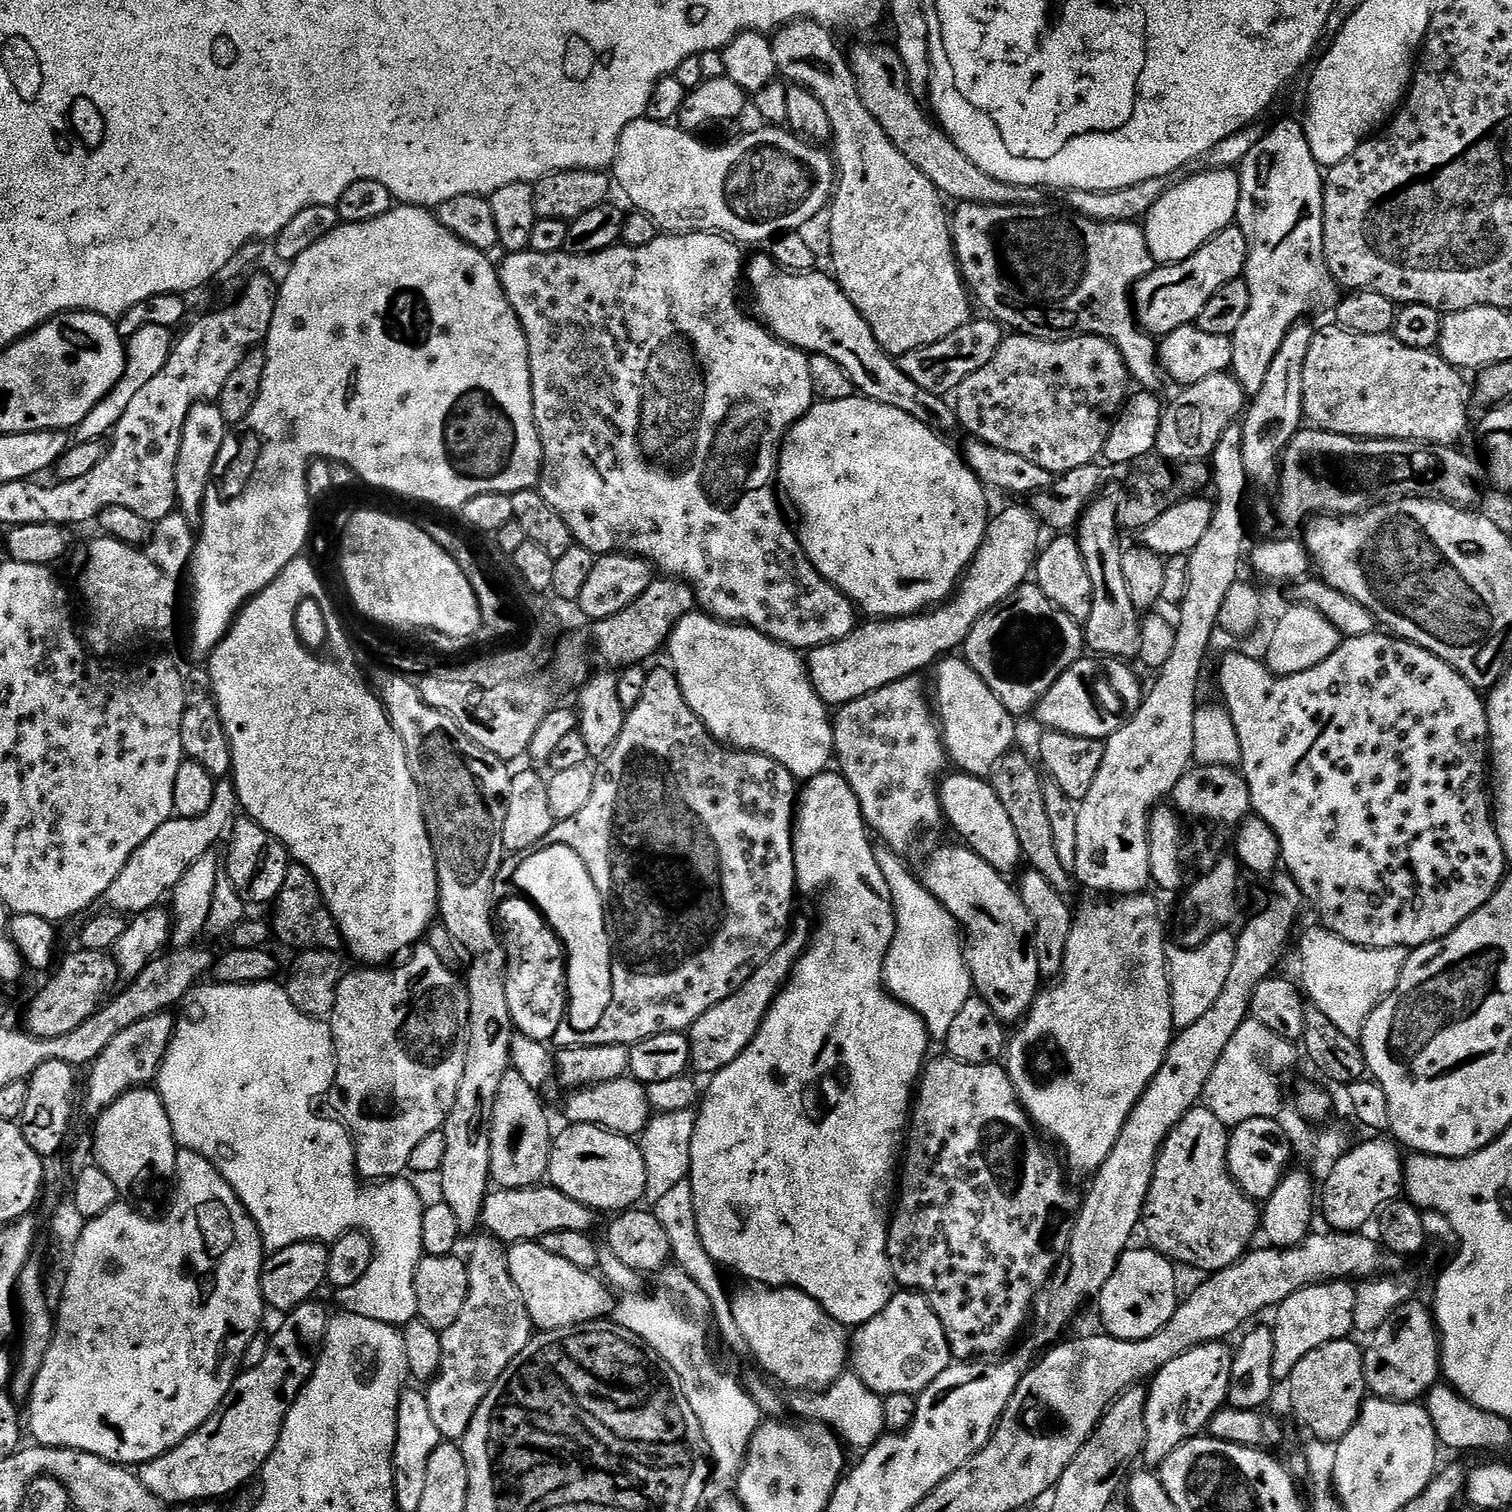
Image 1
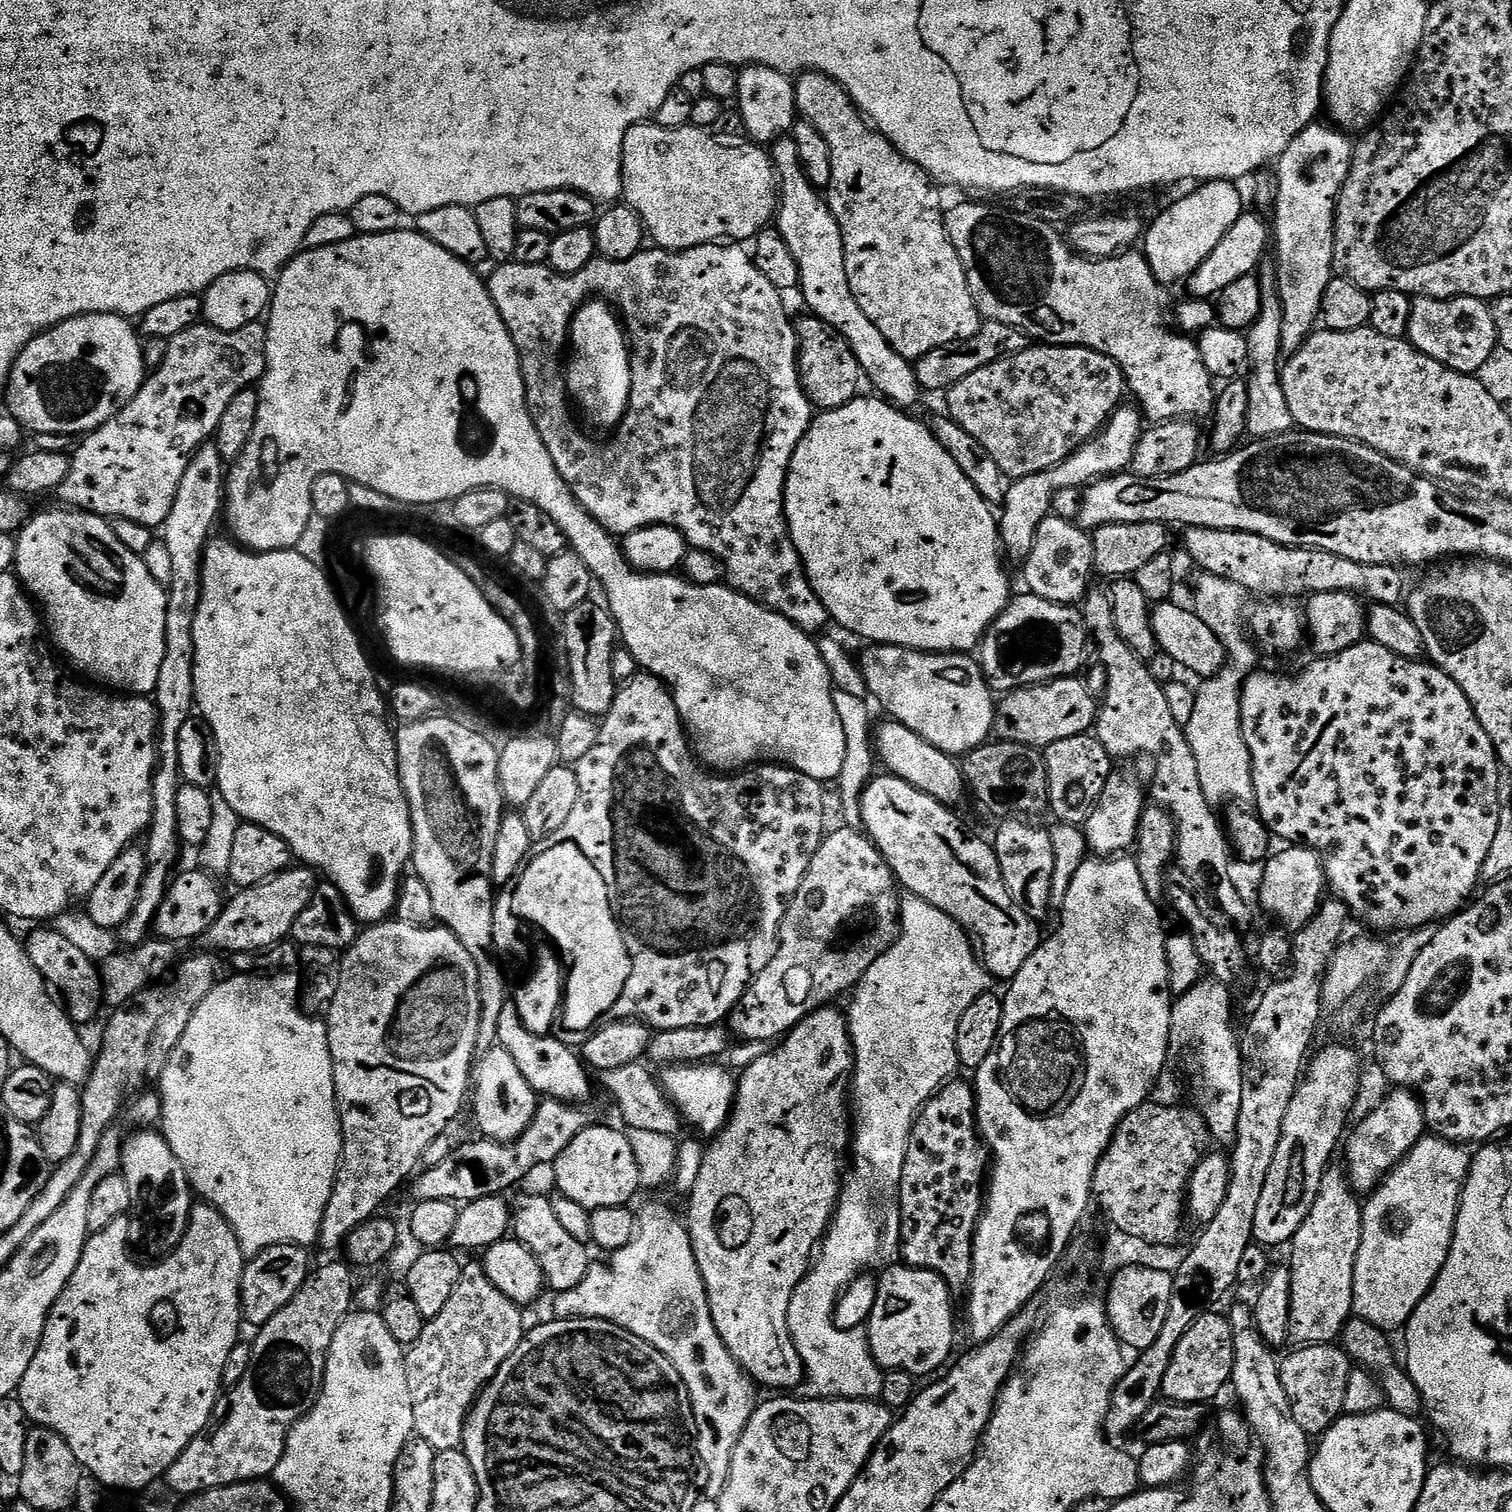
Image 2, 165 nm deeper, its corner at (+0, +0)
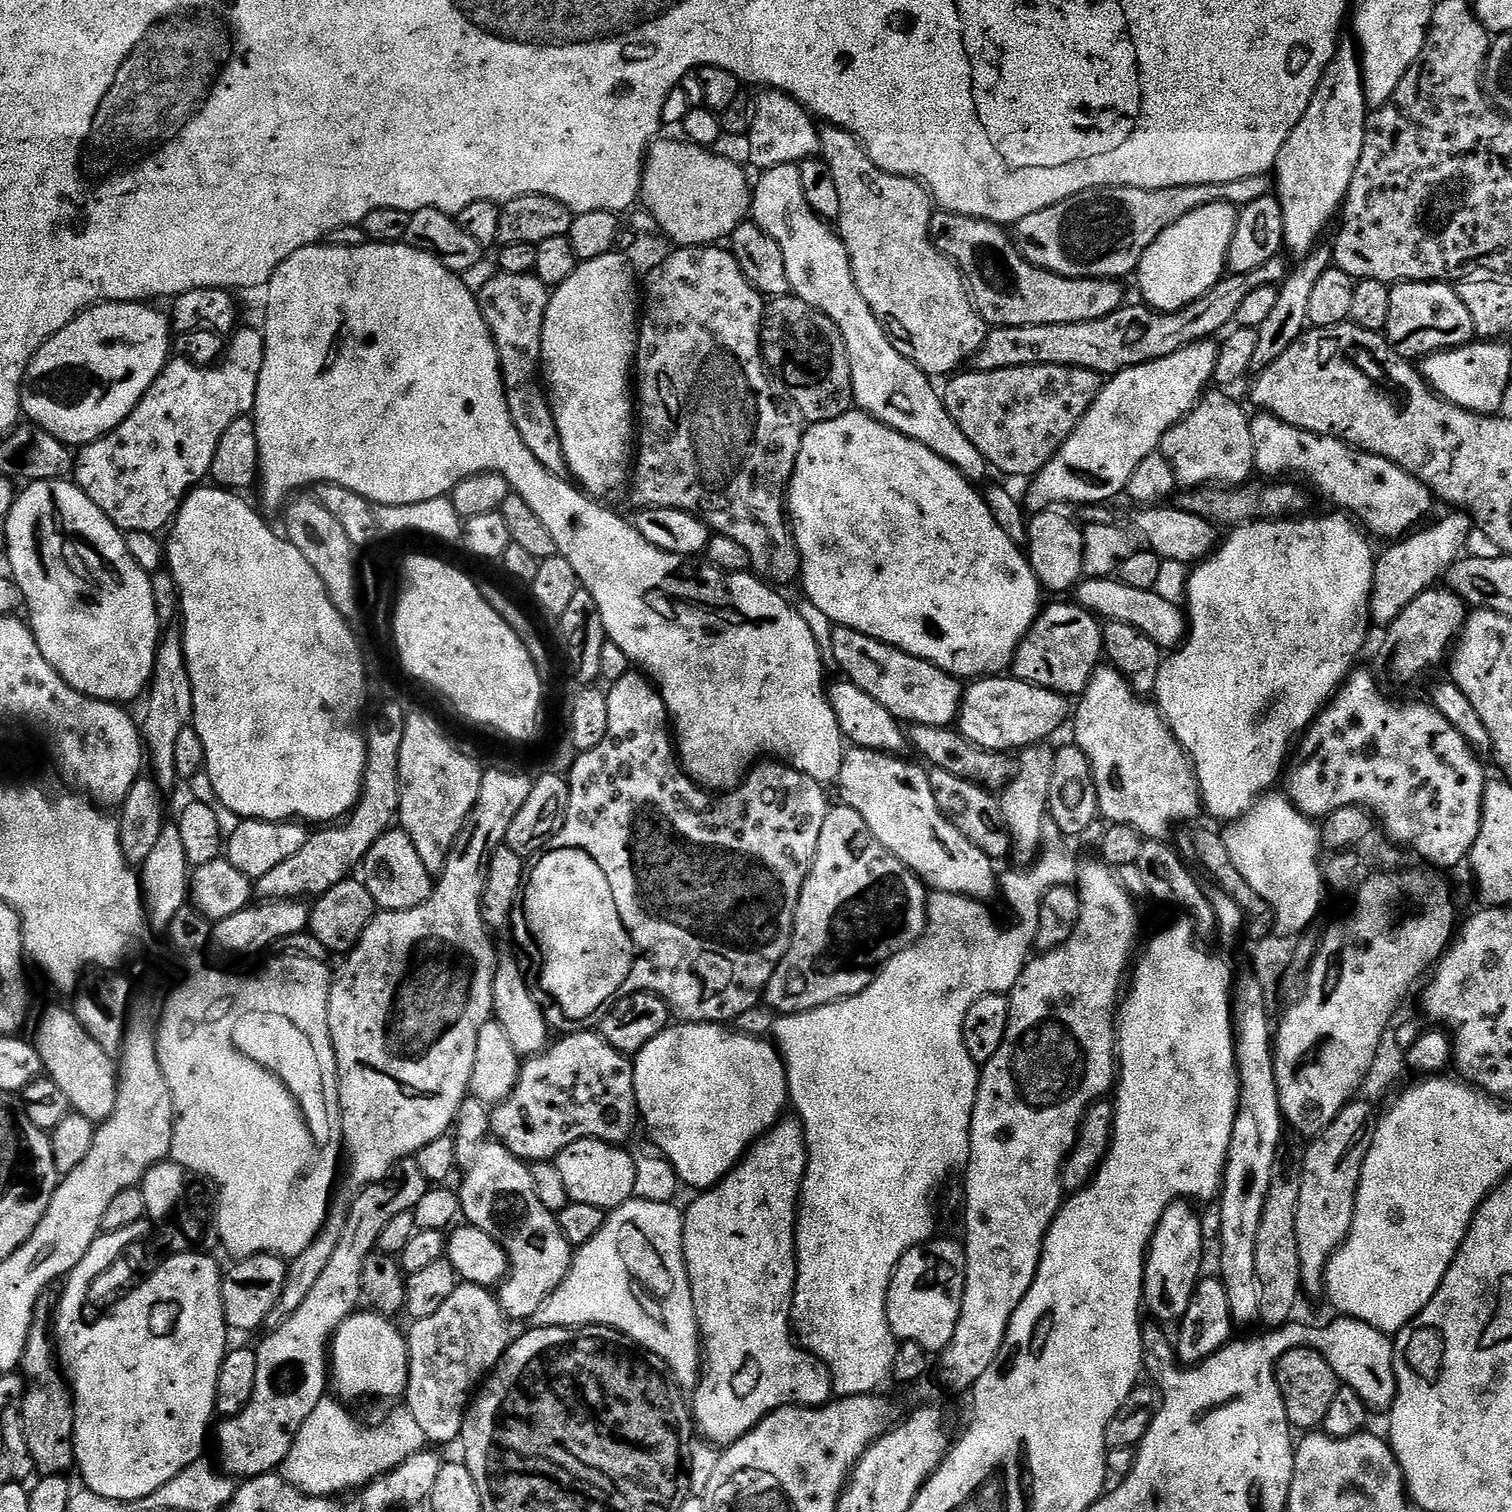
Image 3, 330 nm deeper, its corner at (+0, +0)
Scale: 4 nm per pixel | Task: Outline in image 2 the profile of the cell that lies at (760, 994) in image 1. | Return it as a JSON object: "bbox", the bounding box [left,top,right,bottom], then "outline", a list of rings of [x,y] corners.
{"bbox":[730,826,902,1041],"outline":[[[840,826],[837,832],[829,831],[824,839],[820,841],[818,850],[814,854],[814,858],[806,870],[806,878],[802,878],[802,886],[798,886],[794,898],[788,904],[786,914],[780,923],[780,939],[776,945],[774,958],[770,958],[768,965],[765,966],[757,976],[752,977],[752,983],[749,984],[748,989],[742,994],[740,1001],[734,1006],[730,1017],[730,1025],[732,1024],[733,1032],[731,1032],[731,1035],[733,1037],[736,1035],[740,1040],[779,1041],[791,1032],[793,1026],[805,1020],[811,1012],[817,1012],[820,1008],[836,1002],[836,999],[838,999],[843,992],[845,992],[845,994],[851,993],[866,974],[866,970],[870,970],[870,966],[874,966],[876,959],[896,940],[900,931],[901,899],[902,896],[898,891],[898,884],[893,877],[890,866],[885,862],[884,857],[880,855],[880,851],[876,849],[876,845],[868,839],[863,831],[847,826]]]}

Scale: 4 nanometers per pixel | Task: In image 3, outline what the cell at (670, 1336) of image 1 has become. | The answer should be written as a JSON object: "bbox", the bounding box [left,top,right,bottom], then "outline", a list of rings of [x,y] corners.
{"bbox":[530,1198,702,1390],"outline":[[[633,1198],[622,1206],[611,1209],[607,1213],[602,1230],[594,1234],[585,1244],[579,1245],[575,1249],[572,1257],[572,1265],[566,1274],[564,1281],[556,1287],[554,1294],[546,1298],[546,1302],[533,1314],[530,1321],[533,1328],[584,1328],[588,1324],[597,1324],[618,1330],[622,1334],[629,1336],[635,1344],[640,1344],[647,1352],[653,1352],[658,1358],[666,1362],[668,1371],[671,1372],[673,1380],[680,1385],[681,1389],[692,1390],[700,1381],[702,1371],[702,1337],[700,1326],[694,1308],[694,1294],[690,1290],[690,1278],[688,1277],[688,1267],[684,1261],[684,1212],[676,1209],[675,1203],[663,1204],[662,1202],[650,1202]]]}

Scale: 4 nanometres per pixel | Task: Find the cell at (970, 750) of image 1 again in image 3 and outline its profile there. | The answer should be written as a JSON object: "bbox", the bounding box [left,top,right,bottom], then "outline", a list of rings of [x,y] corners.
{"bbox":[831,626,962,728],"outline":[[[839,626],[831,630],[832,656],[837,666],[844,671],[841,673],[851,684],[866,690],[874,702],[886,706],[886,710],[890,710],[890,714],[894,714],[897,720],[908,726],[925,724],[947,728],[959,717],[962,684],[957,677],[858,630]]]}

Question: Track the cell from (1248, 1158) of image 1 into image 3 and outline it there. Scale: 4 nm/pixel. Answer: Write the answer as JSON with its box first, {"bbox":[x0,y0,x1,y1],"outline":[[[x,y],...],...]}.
{"bbox":[1143,1200,1204,1325],"outline":[[[1176,1200],[1162,1214],[1148,1246],[1144,1262],[1143,1307],[1161,1325],[1175,1325],[1186,1314],[1190,1298],[1194,1294],[1200,1273],[1200,1251],[1204,1248],[1204,1228],[1200,1216],[1187,1200]]]}

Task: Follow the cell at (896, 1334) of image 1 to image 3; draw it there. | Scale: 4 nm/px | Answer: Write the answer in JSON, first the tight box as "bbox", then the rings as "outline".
{"bbox":[888,1238,966,1354],"outline":[[[933,1238],[926,1244],[911,1248],[905,1252],[898,1262],[896,1273],[888,1287],[888,1324],[897,1341],[918,1342],[929,1354],[939,1354],[954,1338],[954,1330],[958,1326],[958,1318],[962,1310],[962,1298],[966,1290],[966,1258],[964,1249],[952,1240]]]}

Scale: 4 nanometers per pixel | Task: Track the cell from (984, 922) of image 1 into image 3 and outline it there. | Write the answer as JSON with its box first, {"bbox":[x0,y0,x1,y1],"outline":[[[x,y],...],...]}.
{"bbox":[840,746,998,902],"outline":[[[855,746],[849,747],[844,754],[840,766],[840,796],[845,805],[862,814],[862,822],[887,852],[894,854],[906,867],[912,871],[932,892],[949,892],[959,896],[970,896],[981,902],[991,901],[991,896],[998,892],[998,872],[992,869],[993,857],[986,855],[966,834],[959,832],[951,820],[940,812],[938,802],[934,798],[934,790],[928,781],[928,772],[916,764],[907,764],[900,760],[899,755],[886,752],[875,752]]]}

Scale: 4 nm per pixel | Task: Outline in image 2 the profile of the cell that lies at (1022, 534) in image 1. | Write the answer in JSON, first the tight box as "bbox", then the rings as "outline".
{"bbox":[998,406,1142,562],"outline":[[[1121,406],[1109,418],[1108,423],[1087,440],[1070,458],[1066,458],[1058,466],[1045,472],[1023,476],[1021,480],[1012,480],[1007,485],[1002,511],[998,516],[1000,525],[1000,542],[1003,551],[1009,557],[1013,556],[1017,562],[1023,562],[1035,544],[1035,534],[1039,524],[1053,511],[1052,499],[1056,492],[1063,488],[1083,489],[1095,480],[1102,480],[1105,476],[1115,476],[1127,469],[1132,462],[1132,455],[1136,444],[1140,441],[1142,431],[1142,413],[1139,407]]]}

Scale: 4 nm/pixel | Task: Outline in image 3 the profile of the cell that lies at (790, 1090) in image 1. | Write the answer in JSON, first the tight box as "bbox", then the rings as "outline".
{"bbox":[684,1119,834,1446],"outline":[[[781,1119],[768,1132],[765,1132],[751,1148],[744,1154],[744,1159],[712,1188],[701,1191],[700,1196],[684,1212],[684,1261],[688,1267],[690,1278],[690,1290],[694,1294],[694,1308],[700,1326],[702,1337],[702,1371],[700,1381],[696,1384],[690,1396],[690,1412],[694,1417],[695,1427],[712,1444],[727,1446],[735,1440],[740,1440],[756,1425],[762,1423],[764,1417],[779,1408],[790,1408],[793,1406],[807,1406],[818,1408],[821,1404],[829,1403],[834,1393],[831,1383],[824,1384],[796,1384],[796,1348],[797,1341],[794,1339],[794,1325],[792,1323],[792,1299],[796,1289],[796,1218],[800,1202],[800,1187],[806,1174],[808,1165],[808,1147],[804,1141],[804,1126],[799,1119]]]}

